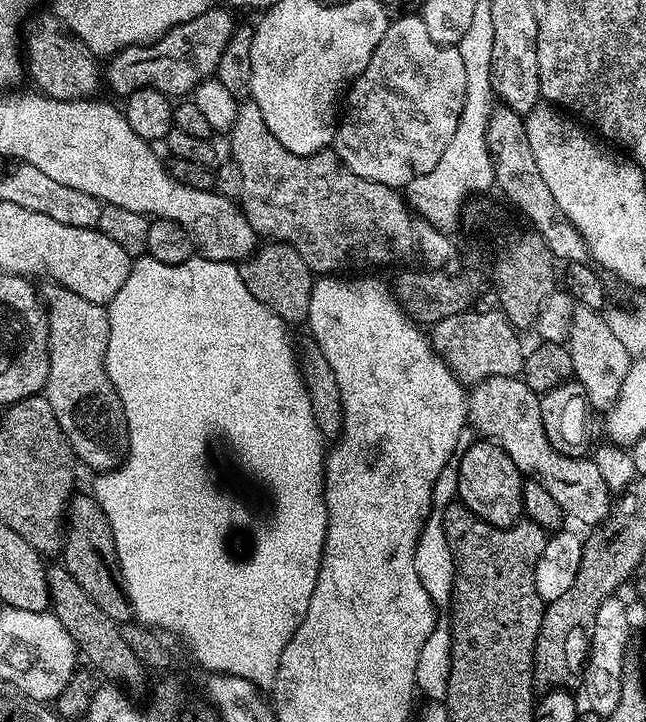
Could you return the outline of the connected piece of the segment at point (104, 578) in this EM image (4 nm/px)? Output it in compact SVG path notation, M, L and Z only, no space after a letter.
M91 494L73 495L68 502L66 531L62 545L62 567L86 590L86 594L114 621L128 622L133 619L132 607L116 566L116 547L108 519L102 514L96 497Z

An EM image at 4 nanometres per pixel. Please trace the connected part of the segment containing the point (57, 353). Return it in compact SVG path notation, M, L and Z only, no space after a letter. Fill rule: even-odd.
M48 282L43 286L42 303L48 317L48 377L43 395L50 402L50 410L54 410L54 418L58 418L58 426L62 426L75 459L81 465L84 463L92 468L100 468L96 470L111 470L121 463L125 455L126 425L122 402L104 369L110 336L107 307L98 302L90 302L90 298L82 298L82 294L74 294L74 290L66 290L61 284Z

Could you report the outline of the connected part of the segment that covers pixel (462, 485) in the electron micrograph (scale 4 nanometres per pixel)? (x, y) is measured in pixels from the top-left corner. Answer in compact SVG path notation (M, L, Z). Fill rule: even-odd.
M477 439L477 444L472 444L468 449L459 453L460 465L458 470L458 490L456 495L459 503L466 505L480 520L485 520L490 526L499 528L509 528L511 524L517 524L524 516L524 503L522 494L524 493L525 477L520 472L518 466L511 461L510 455L496 443L488 439Z

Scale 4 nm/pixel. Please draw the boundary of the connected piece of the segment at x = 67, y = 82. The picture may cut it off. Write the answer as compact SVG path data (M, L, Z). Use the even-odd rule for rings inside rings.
M45 14L35 20L29 19L22 36L22 55L26 61L26 72L43 95L55 100L82 100L97 95L96 87L102 84L102 68L81 40L62 31L60 19Z

